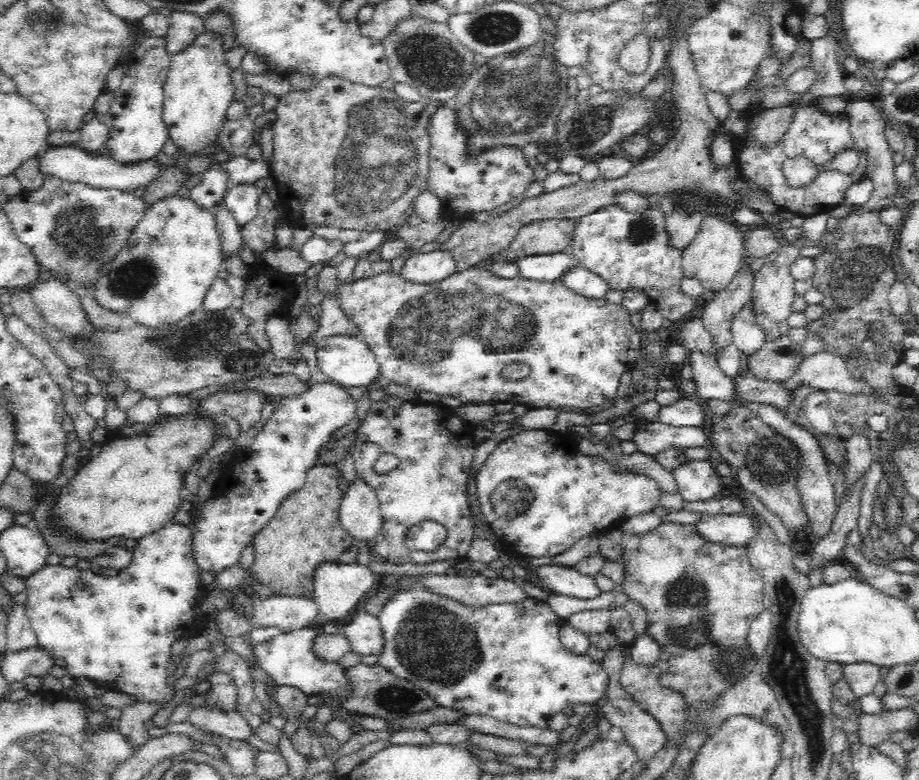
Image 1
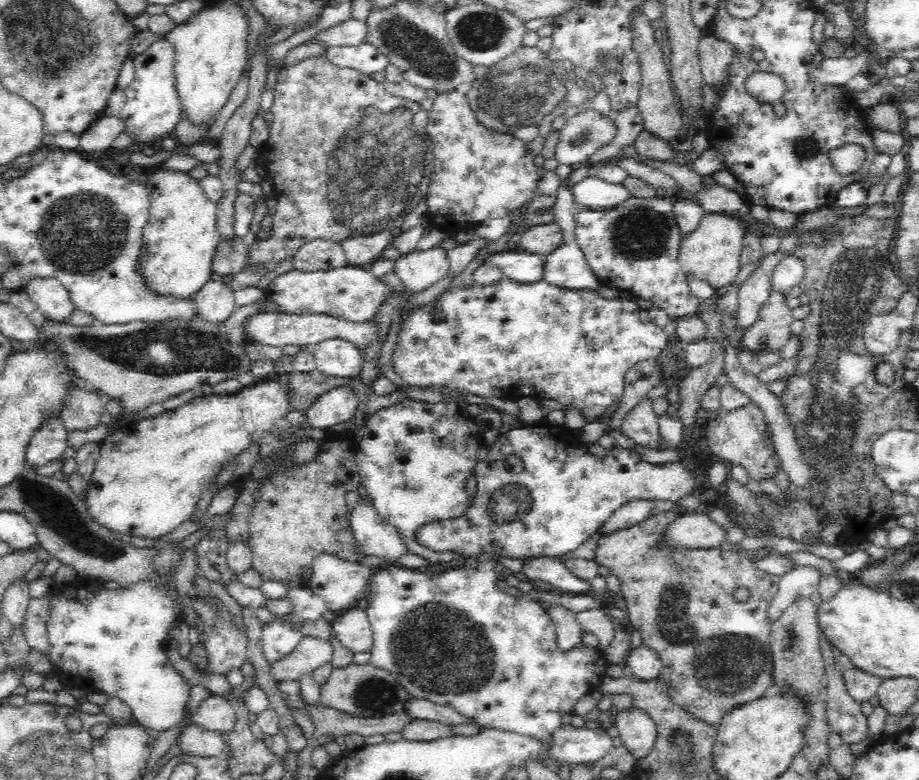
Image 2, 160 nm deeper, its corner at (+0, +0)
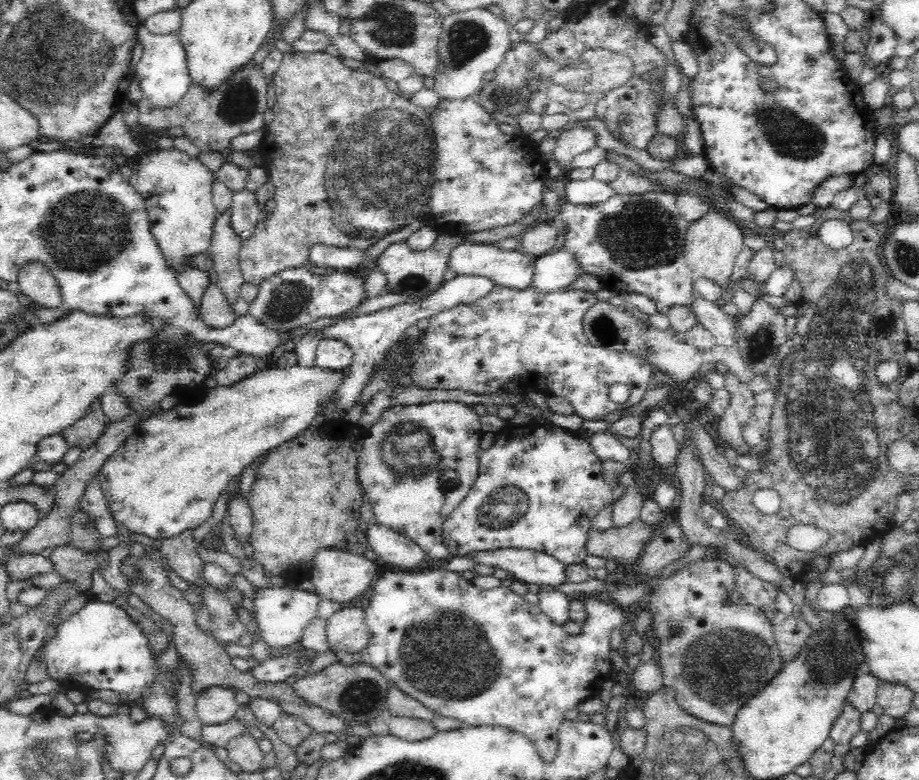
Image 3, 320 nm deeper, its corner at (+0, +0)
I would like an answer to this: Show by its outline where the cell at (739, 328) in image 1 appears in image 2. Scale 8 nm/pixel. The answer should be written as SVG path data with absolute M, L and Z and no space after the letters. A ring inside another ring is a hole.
M776 252L758 260L758 268L747 278L738 292L737 326L740 332L756 322L760 306L766 303L772 294L771 278L776 266L785 258L785 254Z

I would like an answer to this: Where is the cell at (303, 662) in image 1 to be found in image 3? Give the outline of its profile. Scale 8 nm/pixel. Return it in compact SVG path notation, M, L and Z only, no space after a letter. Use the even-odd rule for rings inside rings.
M272 587L255 590L253 613L263 640L270 648L284 648L301 640L303 630L317 617L320 598L317 593L292 587Z

